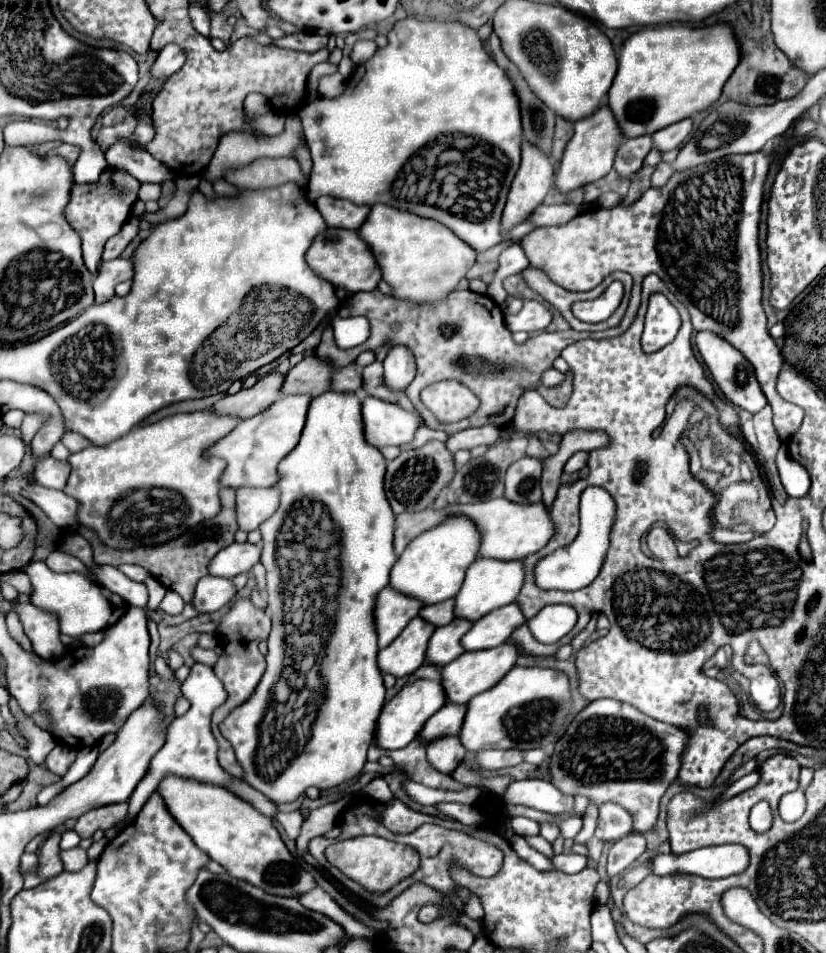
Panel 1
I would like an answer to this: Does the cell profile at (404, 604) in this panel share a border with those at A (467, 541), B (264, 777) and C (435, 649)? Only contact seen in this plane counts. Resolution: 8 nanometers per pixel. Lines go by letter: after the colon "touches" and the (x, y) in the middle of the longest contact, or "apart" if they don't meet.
A: touches (406, 594)
B: touches (374, 616)
C: apart

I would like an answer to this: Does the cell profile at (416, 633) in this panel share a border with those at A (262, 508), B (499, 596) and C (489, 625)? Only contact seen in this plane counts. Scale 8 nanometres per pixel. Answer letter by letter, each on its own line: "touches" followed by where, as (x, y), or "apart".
A: apart
B: apart
C: apart

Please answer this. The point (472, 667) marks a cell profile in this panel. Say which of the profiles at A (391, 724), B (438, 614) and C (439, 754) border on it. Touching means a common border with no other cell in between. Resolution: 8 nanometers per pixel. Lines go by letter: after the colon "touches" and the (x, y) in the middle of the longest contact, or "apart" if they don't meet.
A: touches (442, 685)
B: apart
C: apart

